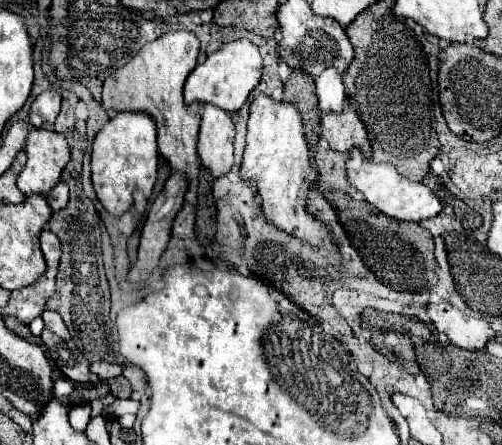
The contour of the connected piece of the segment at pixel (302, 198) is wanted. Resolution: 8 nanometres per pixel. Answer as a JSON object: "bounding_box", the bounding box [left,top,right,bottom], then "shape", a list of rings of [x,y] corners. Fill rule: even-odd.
{"bounding_box":[240,94,340,264],"shape":[[[258,94],[252,100],[240,176],[244,180],[256,180],[262,208],[266,212],[266,218],[274,226],[316,246],[330,264],[340,264],[340,254],[336,250],[336,244],[332,242],[330,230],[304,210],[308,186],[316,180],[318,168],[312,164],[310,158],[302,116],[298,114],[298,110],[294,110],[290,102],[278,102],[268,94]]]}

